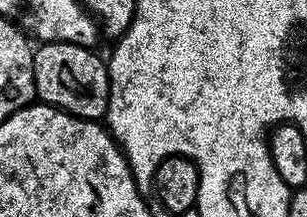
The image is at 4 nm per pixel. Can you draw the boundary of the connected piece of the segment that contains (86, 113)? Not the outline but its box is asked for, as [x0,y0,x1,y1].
[34,42,110,120]

